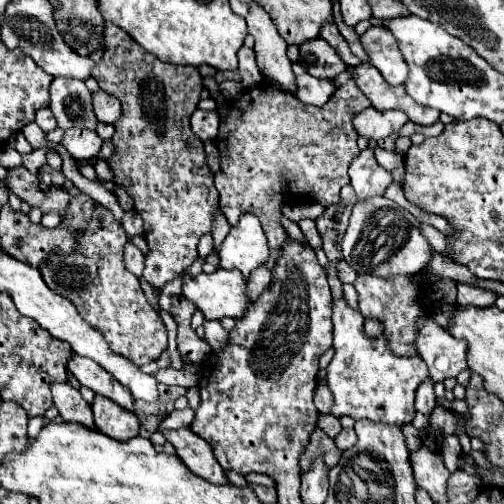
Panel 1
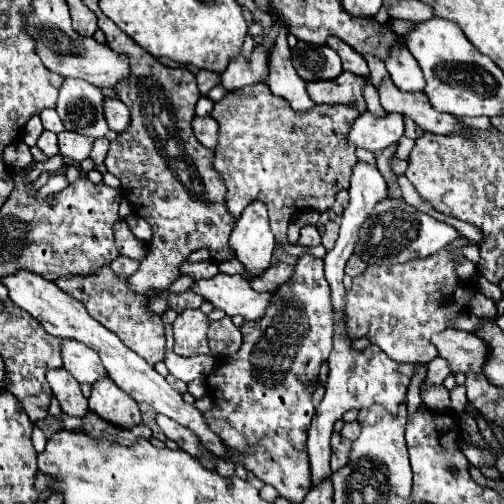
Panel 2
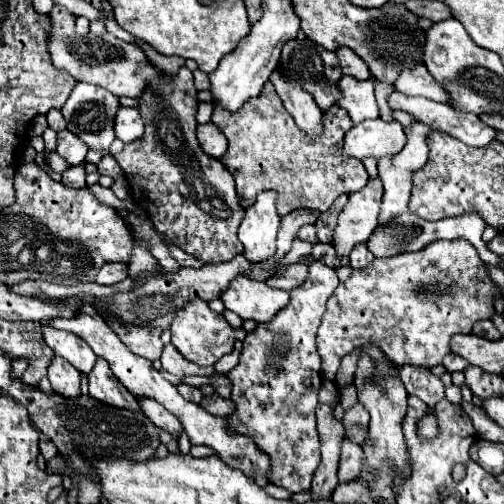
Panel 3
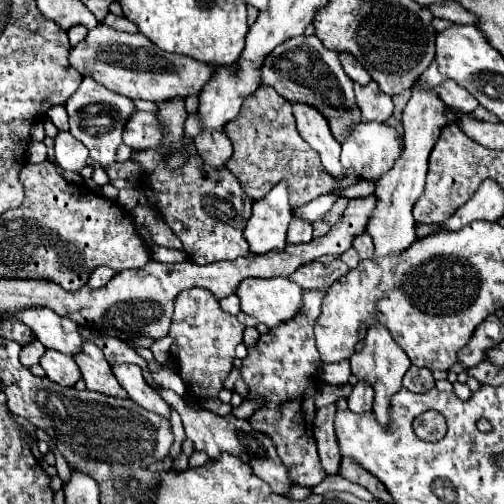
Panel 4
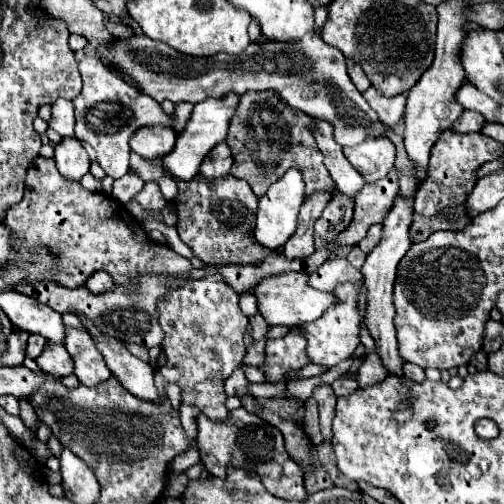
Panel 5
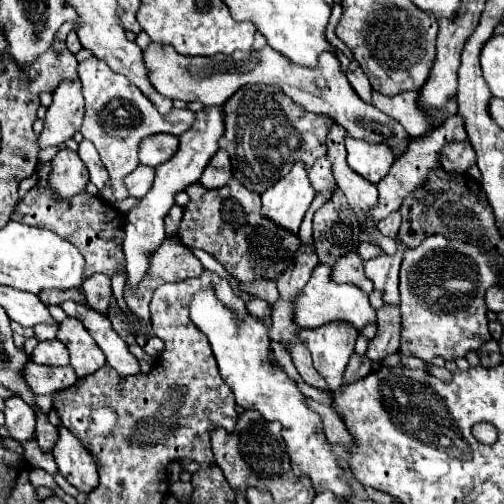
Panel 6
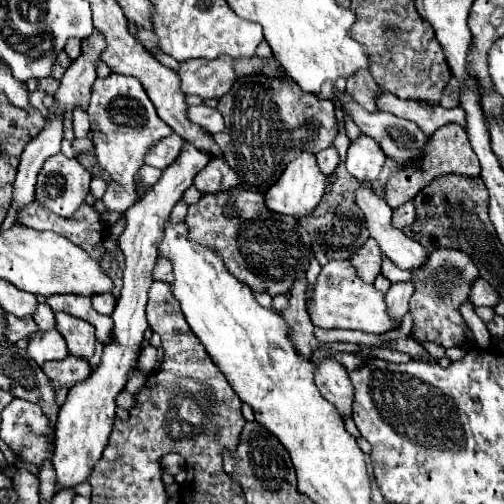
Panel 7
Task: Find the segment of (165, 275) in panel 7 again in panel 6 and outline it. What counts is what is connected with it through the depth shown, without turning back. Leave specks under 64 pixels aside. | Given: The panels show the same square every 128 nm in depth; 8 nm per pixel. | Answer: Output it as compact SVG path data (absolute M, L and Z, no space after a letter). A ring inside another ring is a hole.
M176 236L166 238L166 240L162 242L162 246L158 248L158 252L152 256L152 264L150 264L150 268L148 268L148 272L146 272L144 280L142 280L142 282L140 282L140 286L136 288L136 292L132 292L132 290L124 288L126 304L128 304L128 308L134 312L134 316L136 316L138 320L142 320L142 322L144 322L146 330L148 330L148 332L152 332L152 328L150 328L150 314L148 314L148 304L150 304L152 292L154 292L160 284L166 284L166 282L180 282L180 280L196 278L196 276L200 276L200 274L202 274L202 270L204 270L204 268L202 268L202 264L200 264L200 260L192 254L192 250L190 250L190 248L186 248L184 244L180 244L180 240L178 240Z

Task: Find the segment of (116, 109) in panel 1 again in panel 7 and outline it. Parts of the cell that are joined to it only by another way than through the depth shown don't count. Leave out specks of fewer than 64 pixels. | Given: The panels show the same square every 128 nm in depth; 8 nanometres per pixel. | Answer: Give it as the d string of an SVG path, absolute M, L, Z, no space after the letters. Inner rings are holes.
M178 134L164 138L150 148L150 152L146 154L146 164L164 170L178 158L178 154L182 152L182 146L184 146L184 140Z

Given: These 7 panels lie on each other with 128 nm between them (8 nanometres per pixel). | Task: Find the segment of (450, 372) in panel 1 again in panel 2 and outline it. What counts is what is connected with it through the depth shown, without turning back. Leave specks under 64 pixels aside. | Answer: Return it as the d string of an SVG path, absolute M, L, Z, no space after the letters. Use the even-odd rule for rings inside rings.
M450 328L432 336L432 342L438 348L440 356L450 362L452 372L480 374L484 370L484 364L488 362L488 346L474 332Z

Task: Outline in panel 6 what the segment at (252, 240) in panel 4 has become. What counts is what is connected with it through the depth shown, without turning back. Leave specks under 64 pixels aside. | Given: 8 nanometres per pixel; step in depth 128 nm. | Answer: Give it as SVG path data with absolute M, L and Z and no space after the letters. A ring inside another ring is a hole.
M294 164L284 178L262 194L262 212L278 226L298 232L314 196L316 190L308 180L308 168L304 164Z

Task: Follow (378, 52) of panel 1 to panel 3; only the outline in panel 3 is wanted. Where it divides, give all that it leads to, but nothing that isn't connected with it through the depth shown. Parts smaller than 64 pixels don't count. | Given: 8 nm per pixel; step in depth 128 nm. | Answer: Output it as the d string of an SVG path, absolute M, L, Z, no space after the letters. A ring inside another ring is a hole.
M416 66L414 70L406 70L400 74L400 78L394 82L394 88L406 96L424 96L436 102L452 102L448 92L432 80L432 74L422 66Z

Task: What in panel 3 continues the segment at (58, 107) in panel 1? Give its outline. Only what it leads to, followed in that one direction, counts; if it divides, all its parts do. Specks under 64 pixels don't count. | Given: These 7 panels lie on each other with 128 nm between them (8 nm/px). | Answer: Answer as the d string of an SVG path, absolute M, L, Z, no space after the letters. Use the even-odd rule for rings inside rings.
M78 82L70 98L62 106L62 114L68 122L68 130L76 134L80 140L84 140L90 150L98 150L98 152L108 152L110 144L116 140L114 120L116 120L118 110L120 110L120 100L114 94L110 94L108 90L100 86L92 86L86 82Z

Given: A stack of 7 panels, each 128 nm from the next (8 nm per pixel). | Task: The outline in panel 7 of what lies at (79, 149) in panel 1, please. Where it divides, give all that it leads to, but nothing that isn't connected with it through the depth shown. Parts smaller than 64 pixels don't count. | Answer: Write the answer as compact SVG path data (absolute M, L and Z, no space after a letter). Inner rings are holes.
M56 154L48 158L38 174L36 202L58 216L70 218L90 188L90 172L76 160Z

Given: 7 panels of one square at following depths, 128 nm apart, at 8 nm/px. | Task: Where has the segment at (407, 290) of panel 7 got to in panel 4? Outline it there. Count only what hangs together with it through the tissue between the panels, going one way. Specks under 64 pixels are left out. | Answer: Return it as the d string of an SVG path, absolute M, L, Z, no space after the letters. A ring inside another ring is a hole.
M358 380L358 384L352 388L352 394L348 396L348 408L352 412L368 412L372 410L374 392L372 386L366 380Z

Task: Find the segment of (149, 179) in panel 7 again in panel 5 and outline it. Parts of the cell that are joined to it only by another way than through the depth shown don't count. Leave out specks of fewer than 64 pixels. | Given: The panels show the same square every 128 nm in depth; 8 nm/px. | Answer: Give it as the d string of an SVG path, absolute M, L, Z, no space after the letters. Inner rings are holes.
M128 172L126 176L122 176L122 178L114 180L112 196L114 196L118 202L126 204L126 202L128 202L128 200L132 200L132 198L142 190L142 188L144 188L144 180L142 180L140 176L136 176L136 174Z

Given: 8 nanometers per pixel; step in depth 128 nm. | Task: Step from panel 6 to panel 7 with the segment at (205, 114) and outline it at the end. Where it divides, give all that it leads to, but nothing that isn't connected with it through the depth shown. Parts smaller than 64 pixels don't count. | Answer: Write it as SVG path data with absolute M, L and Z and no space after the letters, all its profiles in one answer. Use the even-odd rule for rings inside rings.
M184 144L180 156L162 172L162 178L150 188L146 196L142 196L136 204L132 204L126 212L126 228L120 234L118 242L126 258L124 266L124 286L118 298L118 304L112 312L114 330L112 340L104 344L104 354L98 368L86 378L76 382L66 396L66 402L60 408L56 420L56 452L54 452L54 468L56 468L56 484L60 488L72 488L84 480L88 480L92 466L100 460L102 450L108 444L108 436L114 428L116 418L116 394L126 386L128 376L132 374L140 344L144 340L144 332L148 328L146 320L146 302L148 302L148 288L152 286L152 270L158 258L158 244L162 242L164 234L164 220L172 212L174 204L182 198L184 190L192 186L194 176L208 164L210 156L194 148L192 144Z

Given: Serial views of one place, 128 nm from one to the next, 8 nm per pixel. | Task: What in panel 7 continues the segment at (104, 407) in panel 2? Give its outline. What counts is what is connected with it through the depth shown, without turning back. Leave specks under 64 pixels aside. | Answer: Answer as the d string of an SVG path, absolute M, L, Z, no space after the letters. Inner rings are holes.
M56 312L56 328L64 336L70 354L80 356L80 358L90 358L94 354L96 334L94 334L92 324L80 318L74 318L70 314Z

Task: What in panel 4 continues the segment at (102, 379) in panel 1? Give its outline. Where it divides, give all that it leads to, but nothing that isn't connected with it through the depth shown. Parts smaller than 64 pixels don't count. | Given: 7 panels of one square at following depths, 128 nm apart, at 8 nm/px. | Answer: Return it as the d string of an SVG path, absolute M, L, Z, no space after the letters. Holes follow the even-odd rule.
M24 308L20 312L12 312L10 316L22 320L46 348L54 348L68 356L74 356L82 350L78 326L68 318L56 316L56 312L48 308Z

